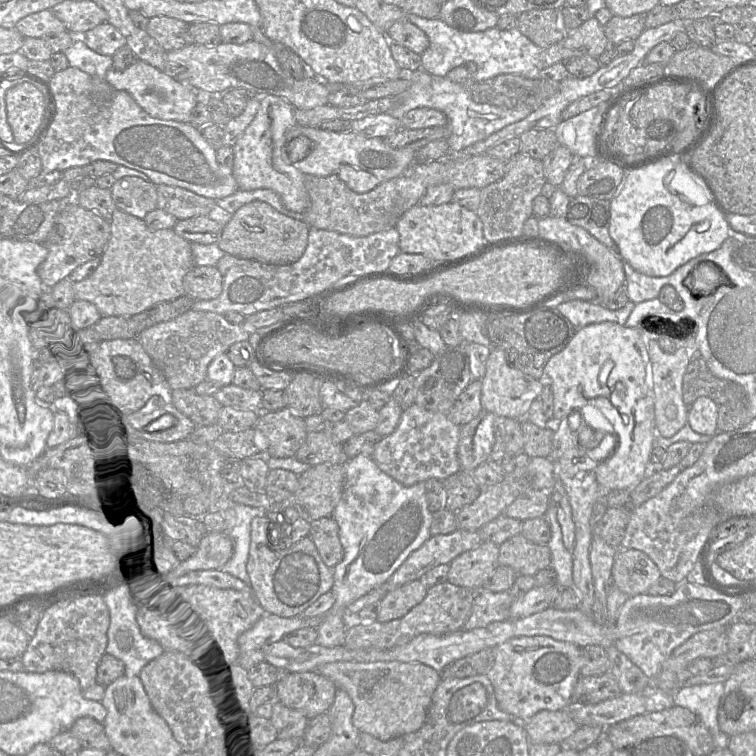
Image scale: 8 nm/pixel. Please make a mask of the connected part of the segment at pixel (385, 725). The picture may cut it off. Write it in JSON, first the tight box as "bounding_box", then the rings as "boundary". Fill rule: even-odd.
{"bounding_box":[314,661,441,741],"boundary":[[[339,661],[323,664],[314,671],[348,693],[354,704],[354,727],[381,741],[410,734],[421,728],[433,693],[441,680],[440,673],[427,665],[399,661]]]}

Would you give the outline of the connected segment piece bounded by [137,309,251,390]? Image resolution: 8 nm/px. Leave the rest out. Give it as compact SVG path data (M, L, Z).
M188 310L166 322L144 329L137 341L154 366L162 374L170 390L193 389L206 379L207 367L219 354L240 341L247 341L249 333L242 324L232 324L214 312Z

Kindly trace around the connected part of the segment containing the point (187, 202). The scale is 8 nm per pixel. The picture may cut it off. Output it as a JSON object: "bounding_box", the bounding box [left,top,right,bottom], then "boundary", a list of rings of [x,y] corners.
{"bounding_box":[156,185,215,220],"boundary":[[[159,185],[156,194],[157,207],[178,220],[207,216],[215,205],[215,200],[180,187]]]}

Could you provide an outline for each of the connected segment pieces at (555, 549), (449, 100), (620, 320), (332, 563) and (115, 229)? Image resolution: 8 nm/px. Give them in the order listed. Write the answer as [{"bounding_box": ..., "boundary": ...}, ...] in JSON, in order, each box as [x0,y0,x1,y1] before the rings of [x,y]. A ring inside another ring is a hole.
[{"bounding_box":[543,503,574,588],"boundary":[[[550,503],[543,516],[549,523],[551,538],[547,543],[551,550],[551,566],[557,574],[557,584],[562,588],[574,587],[573,555],[563,544],[562,530],[557,518],[557,509]]]},{"bounding_box":[389,12,543,152],"boundary":[[[407,12],[407,20],[425,32],[429,39],[429,46],[420,55],[421,68],[419,70],[401,69],[399,79],[409,80],[411,85],[404,92],[397,94],[399,95],[399,103],[389,111],[393,117],[401,120],[408,111],[416,108],[432,108],[443,112],[447,117],[446,125],[450,129],[450,135],[447,137],[450,151],[458,152],[478,141],[484,140],[503,127],[524,119],[533,111],[531,107],[524,103],[518,103],[515,108],[508,109],[475,102],[463,84],[452,82],[445,77],[451,69],[467,62],[474,62],[477,70],[472,78],[475,81],[483,81],[501,74],[516,74],[530,79],[537,78],[538,71],[542,70],[538,69],[538,58],[543,49],[524,36],[517,27],[508,30],[494,27],[485,31],[464,32],[449,26],[440,18],[424,18]]]},{"bounding_box":[556,300,635,329],"boundary":[[[570,300],[559,304],[556,309],[564,315],[575,329],[605,321],[625,325],[635,307],[631,300],[618,310],[609,310],[598,301]]]},{"bounding_box":[309,517,344,568],"boundary":[[[324,517],[310,523],[309,537],[329,568],[335,567],[343,559],[344,552],[339,540],[339,526],[332,517]]]},{"bounding_box":[74,208,194,317],"boundary":[[[116,208],[110,223],[110,237],[100,256],[98,267],[85,279],[74,282],[74,299],[92,303],[101,316],[131,317],[162,302],[184,295],[183,278],[194,267],[191,243],[177,235],[173,229],[151,230],[143,219]]]}]

